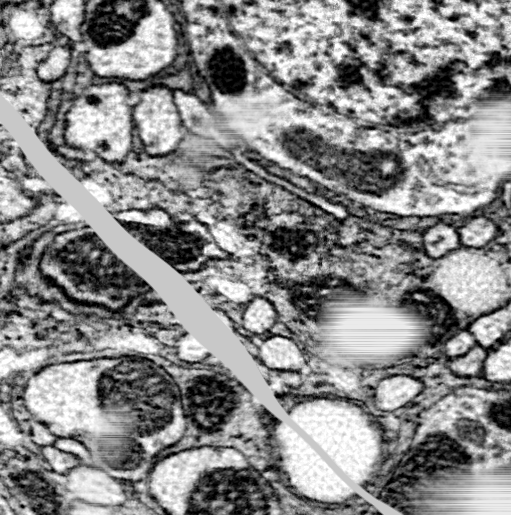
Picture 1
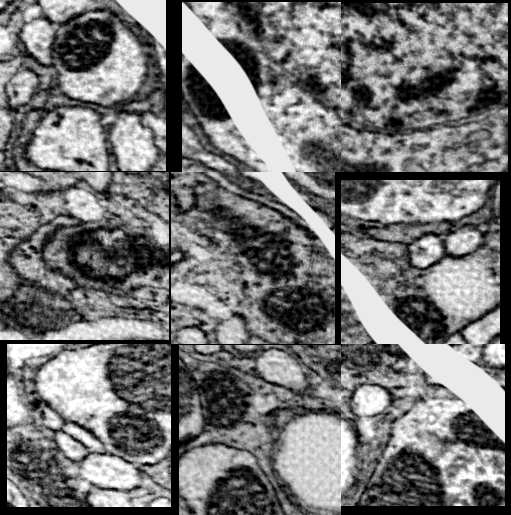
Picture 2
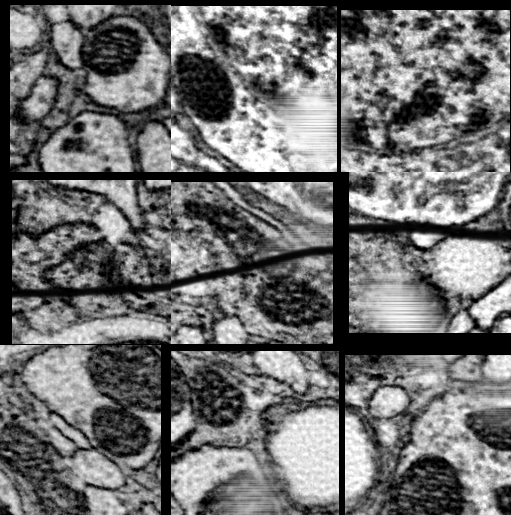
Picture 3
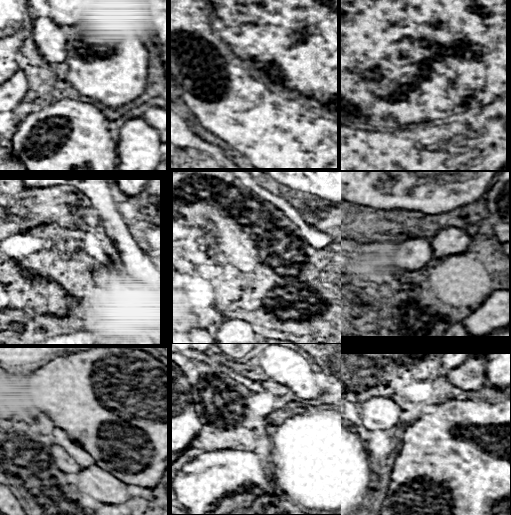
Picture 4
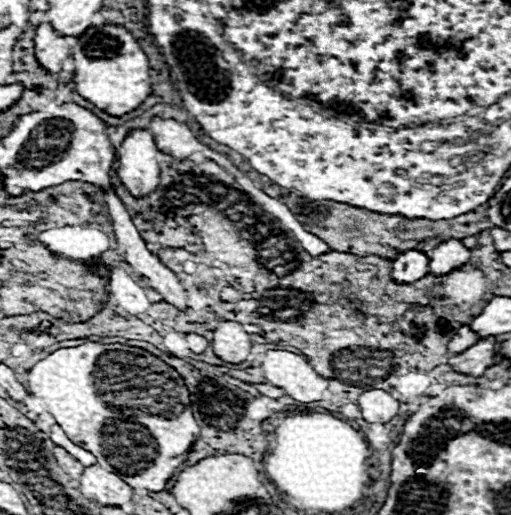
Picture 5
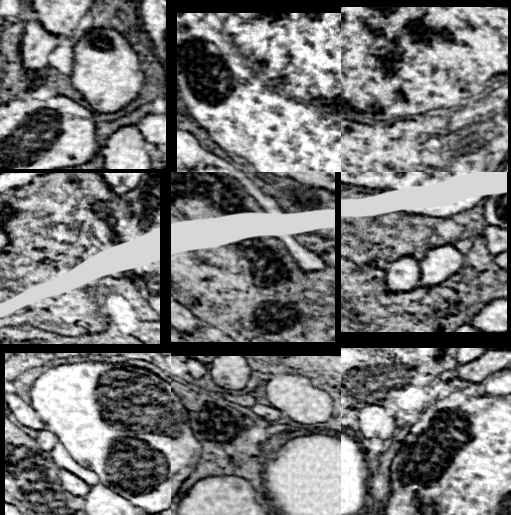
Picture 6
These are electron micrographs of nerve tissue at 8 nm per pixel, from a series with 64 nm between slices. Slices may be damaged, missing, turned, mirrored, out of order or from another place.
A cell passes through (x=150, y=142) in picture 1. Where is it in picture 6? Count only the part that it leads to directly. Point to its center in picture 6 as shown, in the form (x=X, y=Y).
(x=124, y=154)

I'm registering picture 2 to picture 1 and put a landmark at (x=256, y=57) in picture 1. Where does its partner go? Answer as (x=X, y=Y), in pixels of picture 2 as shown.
(x=270, y=57)

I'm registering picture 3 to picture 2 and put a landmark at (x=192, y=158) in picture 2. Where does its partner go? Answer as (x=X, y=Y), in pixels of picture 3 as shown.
(x=191, y=159)

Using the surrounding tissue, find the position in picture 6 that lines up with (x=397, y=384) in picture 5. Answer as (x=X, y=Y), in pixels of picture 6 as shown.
(x=399, y=397)

